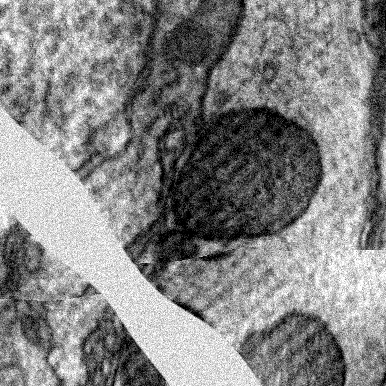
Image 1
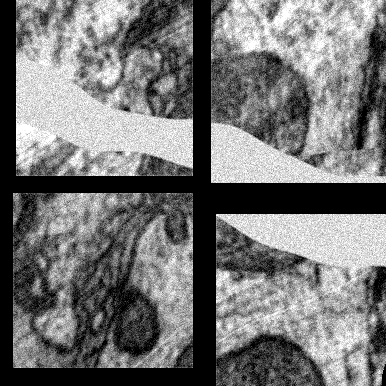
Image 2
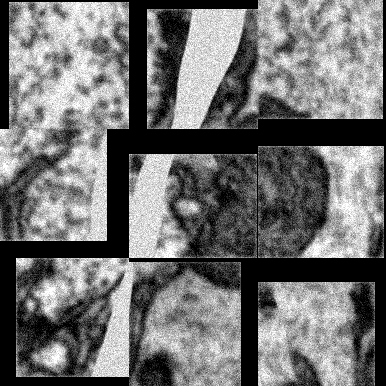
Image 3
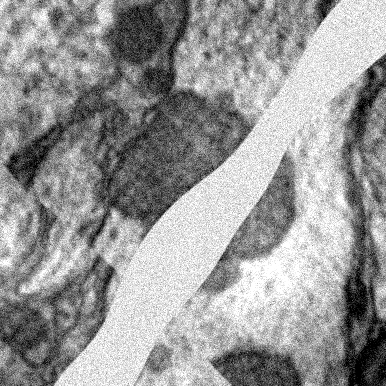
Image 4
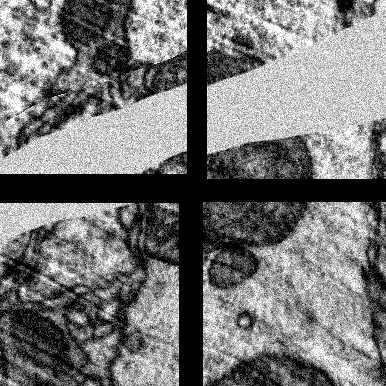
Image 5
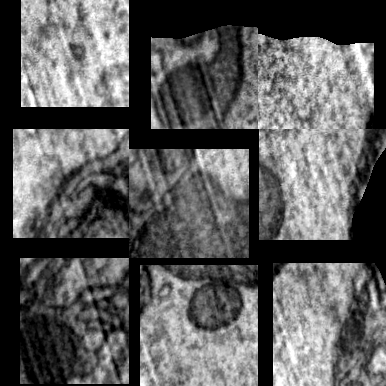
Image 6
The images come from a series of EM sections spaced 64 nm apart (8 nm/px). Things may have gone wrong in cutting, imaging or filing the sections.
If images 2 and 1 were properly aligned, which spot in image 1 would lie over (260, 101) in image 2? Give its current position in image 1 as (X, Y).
(266, 153)

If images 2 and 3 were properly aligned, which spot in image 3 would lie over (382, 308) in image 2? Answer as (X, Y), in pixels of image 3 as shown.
(368, 289)

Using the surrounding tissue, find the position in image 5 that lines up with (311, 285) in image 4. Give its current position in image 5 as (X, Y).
(332, 283)

